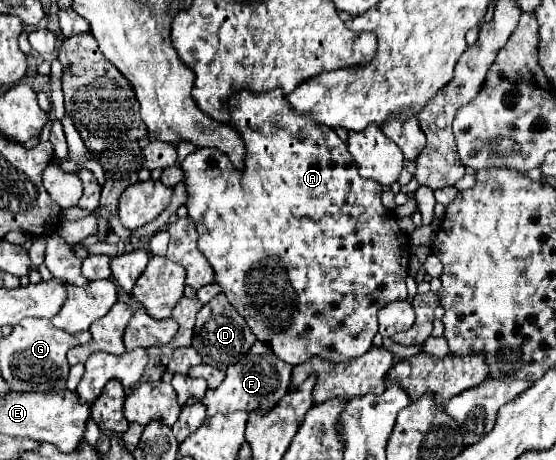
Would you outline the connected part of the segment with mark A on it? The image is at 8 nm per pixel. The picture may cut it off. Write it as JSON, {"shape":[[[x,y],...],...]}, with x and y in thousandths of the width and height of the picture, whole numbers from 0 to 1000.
{"shape":[[[491,193],[484,202],[430,198],[415,211],[412,241],[415,241],[415,272],[441,302],[441,320],[444,320],[441,372],[426,372],[415,359],[415,350],[405,341],[405,333],[394,333],[390,324],[354,324],[326,354],[333,372],[333,407],[340,420],[333,450],[340,454],[340,472],[347,476],[358,507],[358,524],[354,524],[358,546],[372,559],[372,567],[379,572],[387,589],[387,611],[394,615],[397,633],[408,641],[412,659],[444,698],[459,733],[469,746],[484,750],[487,763],[498,776],[505,776],[513,789],[541,793],[567,772],[599,789],[649,776],[653,767],[667,759],[671,733],[678,728],[678,676],[703,654],[732,650],[728,602],[736,593],[732,585],[736,533],[732,533],[732,515],[718,498],[714,472],[703,459],[696,459],[685,441],[685,402],[678,402],[678,393],[653,389],[642,376],[642,359],[631,333],[624,328],[624,315],[610,302],[610,293],[599,280],[567,272],[552,250],[531,250],[520,224],[513,220],[513,207],[505,202],[505,193]]]}

